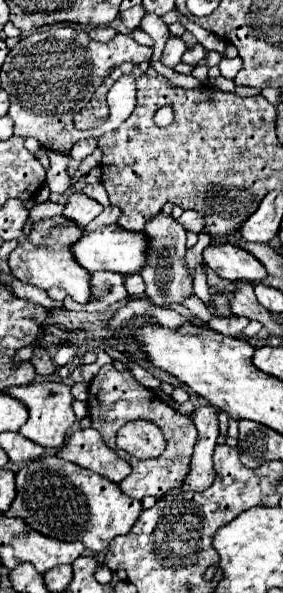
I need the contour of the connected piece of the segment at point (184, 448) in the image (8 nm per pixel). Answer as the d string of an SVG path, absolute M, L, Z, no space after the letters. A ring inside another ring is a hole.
M106 364L100 368L100 372L96 374L96 378L90 382L90 396L88 396L88 408L90 408L90 418L92 418L92 428L98 430L104 438L104 442L116 450L122 458L126 458L126 462L132 466L130 476L124 478L124 482L120 482L120 490L136 500L142 500L146 496L154 496L154 498L162 498L168 490L172 488L180 488L188 470L190 470L190 458L192 458L192 450L196 444L196 426L190 418L178 414L174 408L170 408L168 404L164 404L164 400L154 392L144 388L140 382L134 380L130 370L118 372L112 364ZM132 420L150 420L154 422L166 438L166 450L164 454L160 454L158 458L152 460L138 460L134 456L126 456L124 450L120 450L116 446L116 432Z

